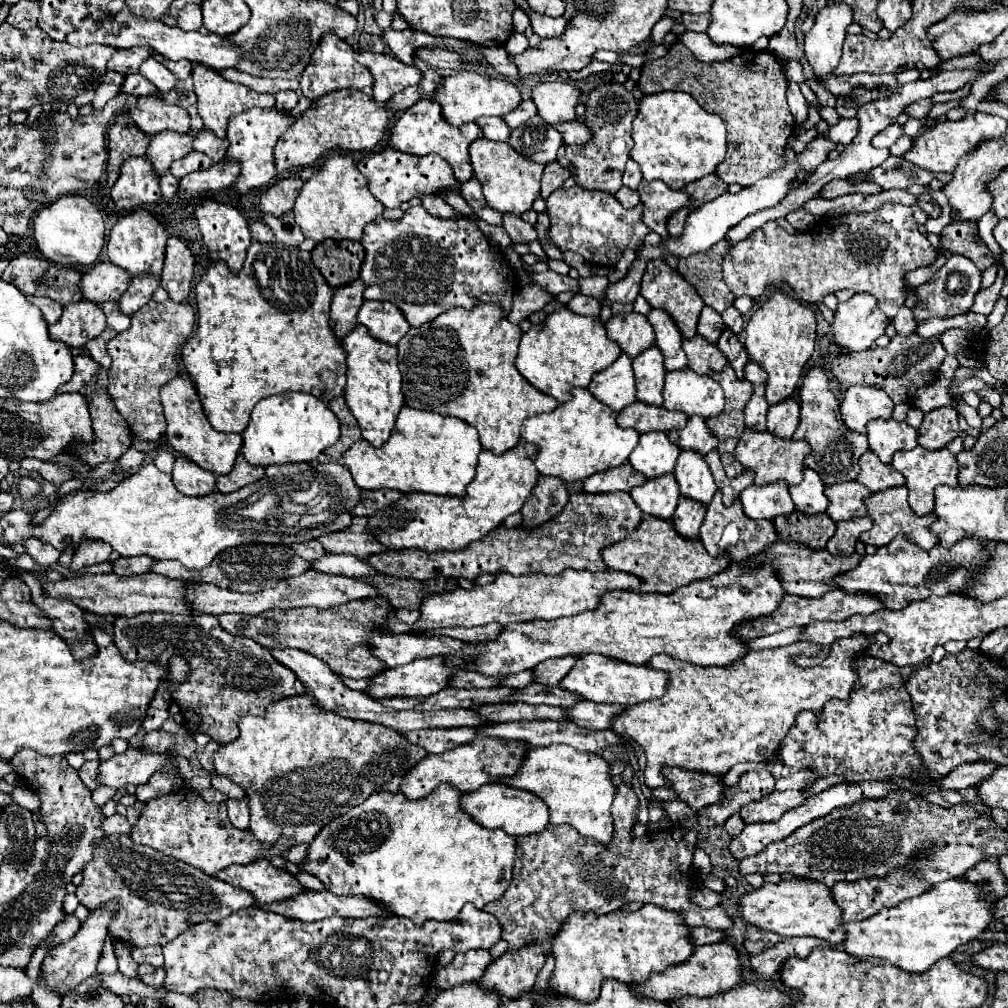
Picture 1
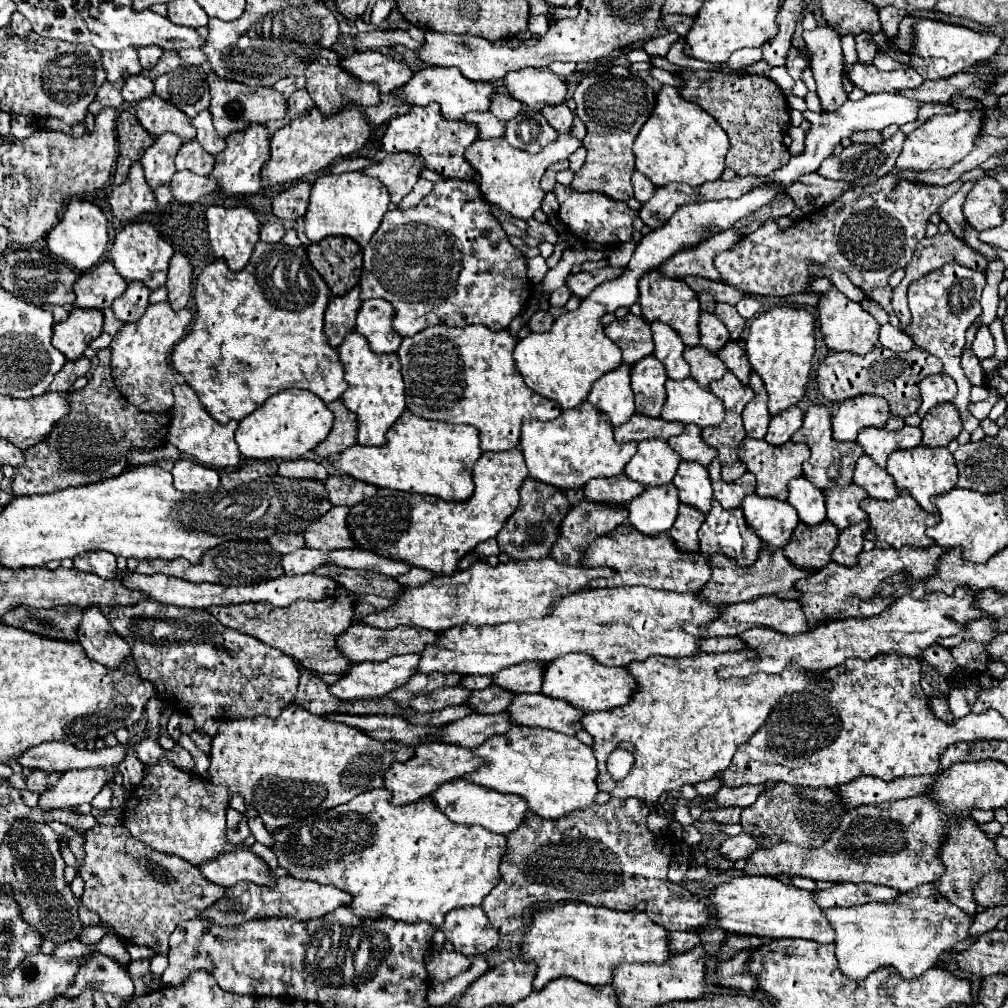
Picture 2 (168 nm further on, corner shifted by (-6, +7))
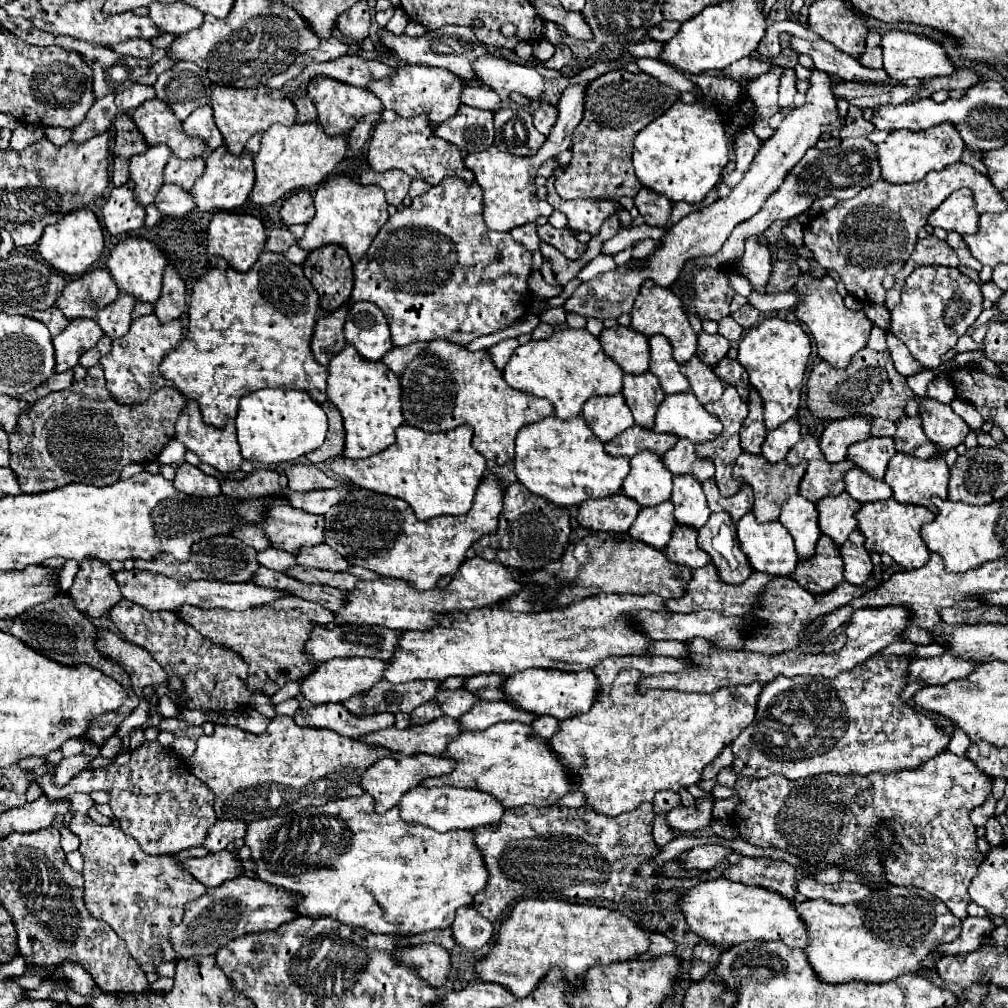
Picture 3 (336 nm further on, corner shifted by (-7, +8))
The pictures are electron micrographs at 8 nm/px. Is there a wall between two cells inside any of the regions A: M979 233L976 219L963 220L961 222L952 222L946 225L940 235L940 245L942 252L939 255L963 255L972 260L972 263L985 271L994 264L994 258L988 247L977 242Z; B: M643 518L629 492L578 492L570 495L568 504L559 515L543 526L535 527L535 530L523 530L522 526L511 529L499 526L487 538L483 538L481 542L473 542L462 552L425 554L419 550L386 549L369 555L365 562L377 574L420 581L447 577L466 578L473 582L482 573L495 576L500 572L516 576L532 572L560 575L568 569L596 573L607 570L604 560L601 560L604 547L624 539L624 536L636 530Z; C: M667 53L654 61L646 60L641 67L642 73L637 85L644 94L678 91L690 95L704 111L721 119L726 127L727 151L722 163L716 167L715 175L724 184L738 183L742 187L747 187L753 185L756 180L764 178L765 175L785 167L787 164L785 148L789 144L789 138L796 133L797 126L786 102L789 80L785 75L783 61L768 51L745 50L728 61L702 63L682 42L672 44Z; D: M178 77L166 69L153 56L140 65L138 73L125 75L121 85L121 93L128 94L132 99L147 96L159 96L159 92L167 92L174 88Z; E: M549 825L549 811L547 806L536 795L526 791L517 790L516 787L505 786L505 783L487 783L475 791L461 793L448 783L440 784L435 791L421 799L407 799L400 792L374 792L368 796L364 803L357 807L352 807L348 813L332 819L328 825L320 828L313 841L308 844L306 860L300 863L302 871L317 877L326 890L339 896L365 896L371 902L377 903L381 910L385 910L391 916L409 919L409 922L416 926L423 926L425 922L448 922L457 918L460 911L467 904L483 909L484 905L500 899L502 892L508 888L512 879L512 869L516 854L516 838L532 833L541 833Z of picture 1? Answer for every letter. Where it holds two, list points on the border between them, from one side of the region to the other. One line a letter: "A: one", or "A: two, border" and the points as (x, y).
A: one
B: one
C: one
D: two, border (138, 73), (149, 82), (158, 92)
E: two, border (461, 793), (457, 800), (459, 808), (478, 825), (486, 829), (500, 829), (514, 837)

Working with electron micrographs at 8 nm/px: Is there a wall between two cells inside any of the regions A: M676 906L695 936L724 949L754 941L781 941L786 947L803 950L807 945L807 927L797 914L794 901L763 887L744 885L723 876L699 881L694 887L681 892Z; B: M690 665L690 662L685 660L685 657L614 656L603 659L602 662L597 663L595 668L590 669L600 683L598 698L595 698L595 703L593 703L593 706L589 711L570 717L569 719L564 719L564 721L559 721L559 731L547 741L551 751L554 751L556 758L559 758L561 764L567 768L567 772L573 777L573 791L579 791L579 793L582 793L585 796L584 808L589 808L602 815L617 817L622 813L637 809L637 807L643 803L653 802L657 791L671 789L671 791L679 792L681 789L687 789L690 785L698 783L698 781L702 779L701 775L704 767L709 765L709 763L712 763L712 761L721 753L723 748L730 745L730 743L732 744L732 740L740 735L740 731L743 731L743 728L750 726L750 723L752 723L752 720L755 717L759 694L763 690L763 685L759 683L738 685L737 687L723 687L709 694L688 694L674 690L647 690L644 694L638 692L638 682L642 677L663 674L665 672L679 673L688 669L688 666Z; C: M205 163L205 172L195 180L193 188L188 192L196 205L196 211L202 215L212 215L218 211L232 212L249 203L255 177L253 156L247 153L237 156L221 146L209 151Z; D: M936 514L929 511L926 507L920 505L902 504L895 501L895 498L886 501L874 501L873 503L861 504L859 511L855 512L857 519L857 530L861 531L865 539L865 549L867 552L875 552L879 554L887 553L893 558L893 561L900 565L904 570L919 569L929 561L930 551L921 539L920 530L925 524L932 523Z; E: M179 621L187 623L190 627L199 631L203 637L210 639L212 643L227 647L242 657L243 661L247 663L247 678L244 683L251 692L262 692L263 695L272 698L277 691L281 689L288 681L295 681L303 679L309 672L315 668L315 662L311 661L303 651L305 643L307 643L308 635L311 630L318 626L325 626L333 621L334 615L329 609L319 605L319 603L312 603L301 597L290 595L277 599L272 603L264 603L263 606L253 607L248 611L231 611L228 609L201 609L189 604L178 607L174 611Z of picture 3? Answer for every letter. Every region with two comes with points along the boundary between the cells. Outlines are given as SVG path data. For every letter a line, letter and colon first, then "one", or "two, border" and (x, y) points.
A: one
B: one
C: one
D: one
E: one

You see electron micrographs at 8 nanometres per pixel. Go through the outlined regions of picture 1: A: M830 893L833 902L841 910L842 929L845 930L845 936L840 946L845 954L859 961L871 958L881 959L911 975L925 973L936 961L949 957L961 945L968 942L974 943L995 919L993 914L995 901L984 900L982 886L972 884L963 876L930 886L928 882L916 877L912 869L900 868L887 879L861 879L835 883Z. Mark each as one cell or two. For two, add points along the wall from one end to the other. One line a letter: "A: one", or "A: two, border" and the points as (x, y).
A: two, border (931, 887), (893, 906), (882, 908), (866, 918), (843, 922)

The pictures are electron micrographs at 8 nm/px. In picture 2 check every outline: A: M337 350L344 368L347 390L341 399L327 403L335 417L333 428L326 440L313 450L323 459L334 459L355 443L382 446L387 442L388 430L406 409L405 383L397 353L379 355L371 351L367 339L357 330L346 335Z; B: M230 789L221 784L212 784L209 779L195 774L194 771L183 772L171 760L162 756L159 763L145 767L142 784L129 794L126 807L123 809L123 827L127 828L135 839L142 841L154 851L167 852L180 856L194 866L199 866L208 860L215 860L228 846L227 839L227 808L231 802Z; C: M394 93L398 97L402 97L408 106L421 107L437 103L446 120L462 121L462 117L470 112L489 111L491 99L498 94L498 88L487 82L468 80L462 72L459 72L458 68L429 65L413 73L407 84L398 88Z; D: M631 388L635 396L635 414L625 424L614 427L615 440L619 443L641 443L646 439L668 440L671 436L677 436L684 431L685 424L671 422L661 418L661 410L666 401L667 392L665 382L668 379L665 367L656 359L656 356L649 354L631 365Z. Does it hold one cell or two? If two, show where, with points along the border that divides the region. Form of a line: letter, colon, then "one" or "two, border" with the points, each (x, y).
A: two, border (341, 398), (343, 404), (356, 417), (357, 442)
B: one
C: one
D: two, border (635, 413), (648, 415), (660, 417)

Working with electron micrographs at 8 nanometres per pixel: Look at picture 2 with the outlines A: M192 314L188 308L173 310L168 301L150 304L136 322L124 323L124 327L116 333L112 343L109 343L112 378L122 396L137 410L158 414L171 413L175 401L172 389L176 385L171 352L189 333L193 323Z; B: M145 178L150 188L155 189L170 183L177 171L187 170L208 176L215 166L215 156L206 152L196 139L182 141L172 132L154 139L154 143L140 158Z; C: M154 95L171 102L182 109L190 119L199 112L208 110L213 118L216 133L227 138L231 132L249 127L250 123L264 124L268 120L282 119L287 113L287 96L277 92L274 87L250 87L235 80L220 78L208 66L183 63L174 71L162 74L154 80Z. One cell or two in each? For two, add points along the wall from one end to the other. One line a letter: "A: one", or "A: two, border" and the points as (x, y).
A: one
B: two, border (184, 141), (174, 156), (174, 167), (177, 170)
C: two, border (209, 70), (207, 80), (210, 99), (207, 109)

